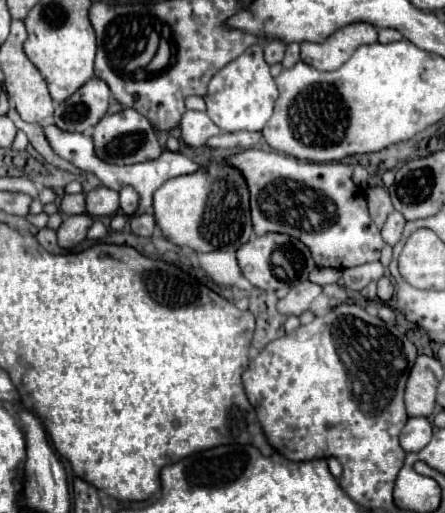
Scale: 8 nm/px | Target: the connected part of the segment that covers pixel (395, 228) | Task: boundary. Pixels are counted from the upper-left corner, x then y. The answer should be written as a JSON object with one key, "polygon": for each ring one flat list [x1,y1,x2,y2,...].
{"polygon":[[392,212,390,218,386,220,384,228,382,228,382,238,384,238,390,246,394,246,394,244,400,240,400,236,402,236,404,224,406,224,406,218,402,218,402,214,398,214,398,212]]}

